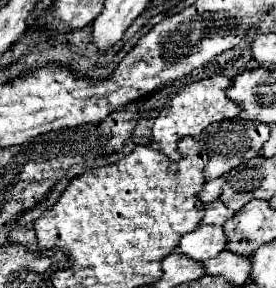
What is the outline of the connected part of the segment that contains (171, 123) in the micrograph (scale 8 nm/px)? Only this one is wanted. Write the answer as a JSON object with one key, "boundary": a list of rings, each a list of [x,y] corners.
{"boundary":[[[215,75],[207,79],[193,81],[187,85],[181,93],[177,93],[167,107],[159,111],[159,115],[153,121],[153,143],[155,147],[165,153],[171,161],[179,159],[177,153],[177,141],[185,135],[197,135],[201,133],[209,123],[213,121],[223,121],[223,119],[233,119],[239,115],[239,107],[225,95],[225,89],[231,87],[231,79],[225,75]]]}

